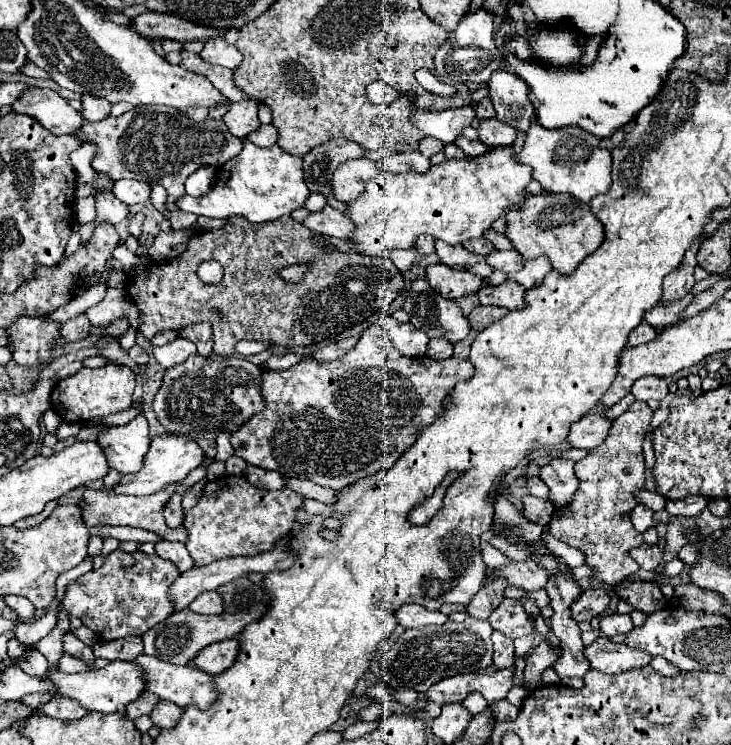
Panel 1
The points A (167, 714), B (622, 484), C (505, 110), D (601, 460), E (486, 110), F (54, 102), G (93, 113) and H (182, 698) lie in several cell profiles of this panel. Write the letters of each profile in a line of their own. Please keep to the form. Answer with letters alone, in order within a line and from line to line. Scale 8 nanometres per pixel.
A
B D
C
E
F
G
H

